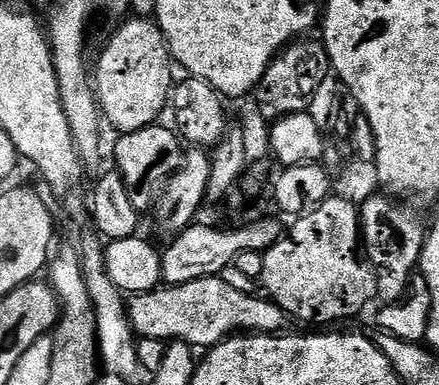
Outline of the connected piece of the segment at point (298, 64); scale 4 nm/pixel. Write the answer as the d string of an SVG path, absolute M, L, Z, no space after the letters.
M297 39L286 45L274 57L256 87L257 109L266 123L282 121L284 117L291 115L309 113L312 110L313 96L317 93L317 85L323 84L328 77L331 77L329 56L324 44L320 40L305 40Z

